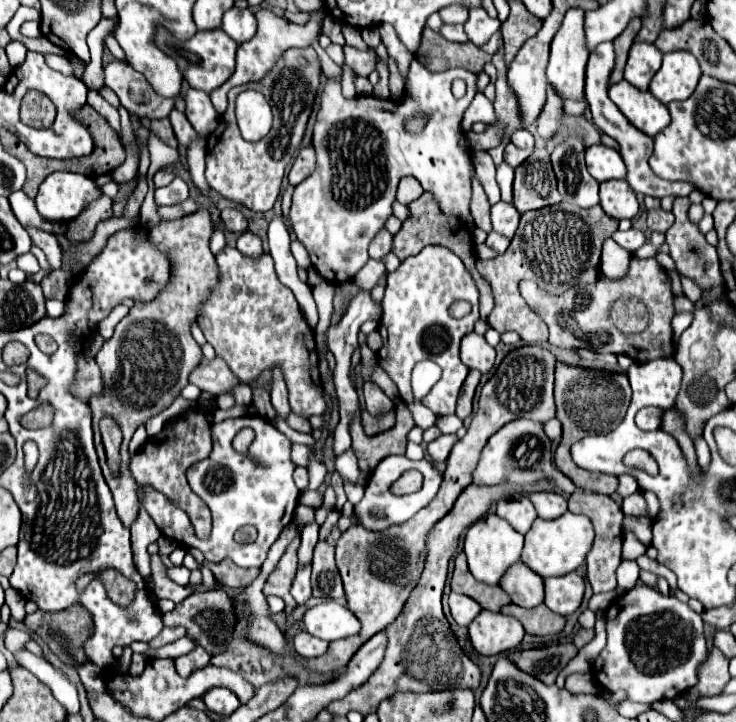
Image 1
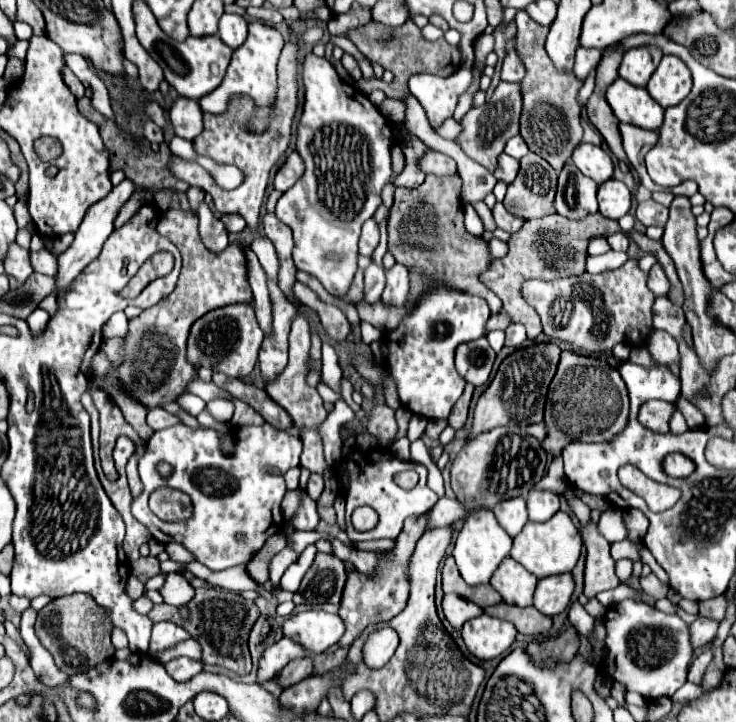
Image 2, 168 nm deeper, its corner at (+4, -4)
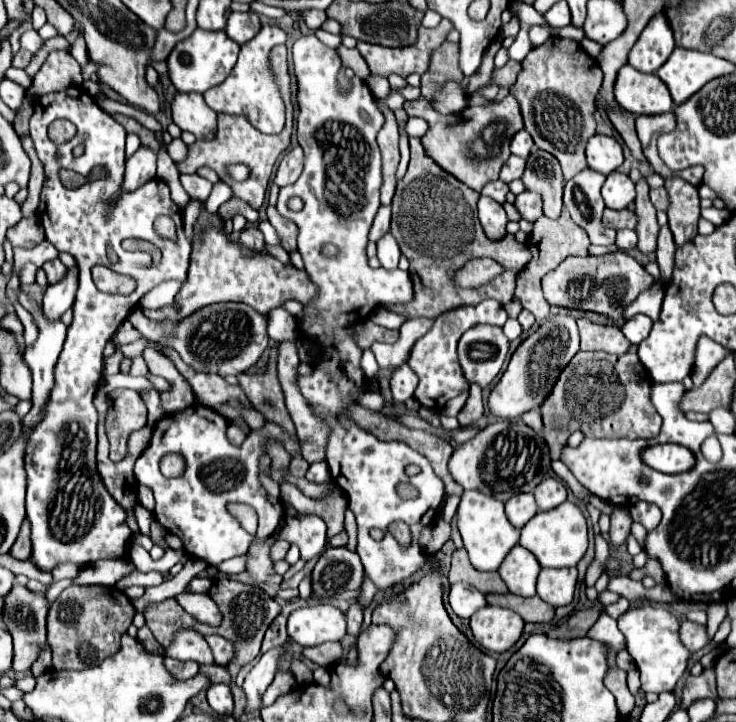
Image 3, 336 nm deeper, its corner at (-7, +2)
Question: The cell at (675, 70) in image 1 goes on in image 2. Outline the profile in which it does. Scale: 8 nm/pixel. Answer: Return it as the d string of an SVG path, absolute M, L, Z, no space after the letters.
M664 55L656 71L652 73L646 89L664 109L678 105L692 89L690 69L680 57Z

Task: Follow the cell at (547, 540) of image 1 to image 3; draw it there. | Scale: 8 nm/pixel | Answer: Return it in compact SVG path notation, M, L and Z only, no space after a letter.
M565 501L559 509L539 511L523 529L521 541L525 549L529 549L541 567L573 567L577 565L587 551L587 521L577 505Z

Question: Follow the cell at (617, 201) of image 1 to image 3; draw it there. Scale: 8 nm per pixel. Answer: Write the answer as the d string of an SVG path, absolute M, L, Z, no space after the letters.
M615 171L603 185L603 199L609 209L627 209L635 201L635 183L629 179L629 175Z

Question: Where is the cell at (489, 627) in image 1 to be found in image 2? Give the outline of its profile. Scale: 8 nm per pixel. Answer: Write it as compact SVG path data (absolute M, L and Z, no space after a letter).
M480 615L462 627L462 639L472 655L478 659L494 659L510 649L516 637L516 627L510 621Z

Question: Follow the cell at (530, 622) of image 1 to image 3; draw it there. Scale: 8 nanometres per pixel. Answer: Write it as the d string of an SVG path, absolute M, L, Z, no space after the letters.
M513 593L507 595L487 595L489 605L499 605L505 609L511 609L523 617L525 623L549 623L555 617L555 607L547 605L541 597L519 597Z

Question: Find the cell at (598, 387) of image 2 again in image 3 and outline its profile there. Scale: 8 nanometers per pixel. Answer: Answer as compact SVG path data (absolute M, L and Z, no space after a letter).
M633 345L625 355L609 355L609 353L591 353L591 351L577 351L571 359L571 365L563 369L559 375L559 381L555 383L555 389L551 391L551 397L543 403L541 415L543 415L543 437L549 445L565 445L567 437L573 431L581 431L585 437L593 439L653 439L659 435L661 419L651 409L649 401L649 387L651 377L647 377L647 371L643 369L643 363L637 357L637 347Z

